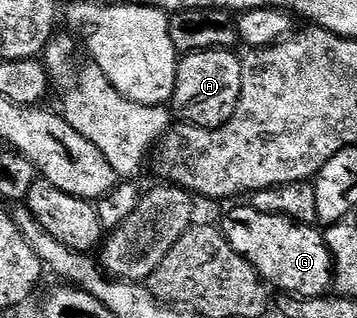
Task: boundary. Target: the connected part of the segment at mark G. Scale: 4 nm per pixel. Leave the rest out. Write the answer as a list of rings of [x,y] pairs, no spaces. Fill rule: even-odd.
[[[244,206],[229,210],[222,231],[238,254],[250,261],[256,273],[273,289],[281,288],[281,293],[306,298],[326,296],[333,291],[332,252],[319,227],[303,224],[289,216],[262,214],[262,210]]]

